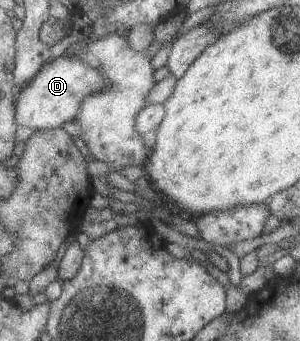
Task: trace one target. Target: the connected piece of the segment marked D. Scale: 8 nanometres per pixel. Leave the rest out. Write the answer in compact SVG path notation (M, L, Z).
M58 56L47 62L41 71L16 95L16 120L18 125L32 130L61 128L63 123L75 122L85 98L104 91L109 82L100 70L87 65L81 58Z

